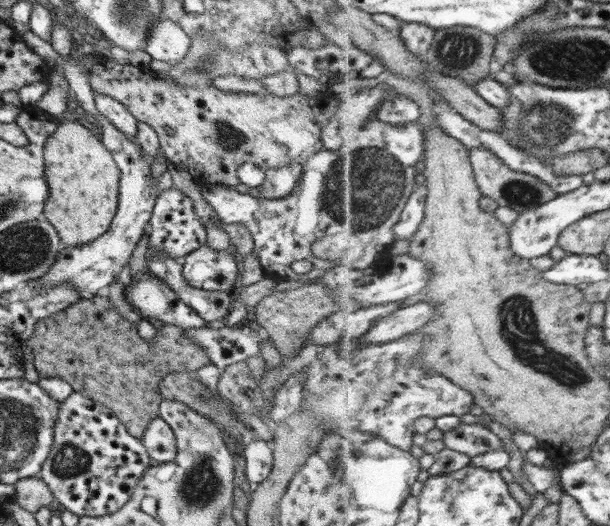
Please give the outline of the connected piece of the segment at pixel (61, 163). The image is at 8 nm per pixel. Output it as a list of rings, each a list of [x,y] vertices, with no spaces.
[[[58,122],[43,148],[43,169],[45,181],[49,185],[49,199],[43,207],[43,215],[55,227],[61,247],[70,248],[89,243],[99,237],[103,231],[107,231],[109,221],[115,215],[115,207],[117,207],[117,183],[119,183],[120,173],[98,135],[94,135],[90,129],[80,123]]]

